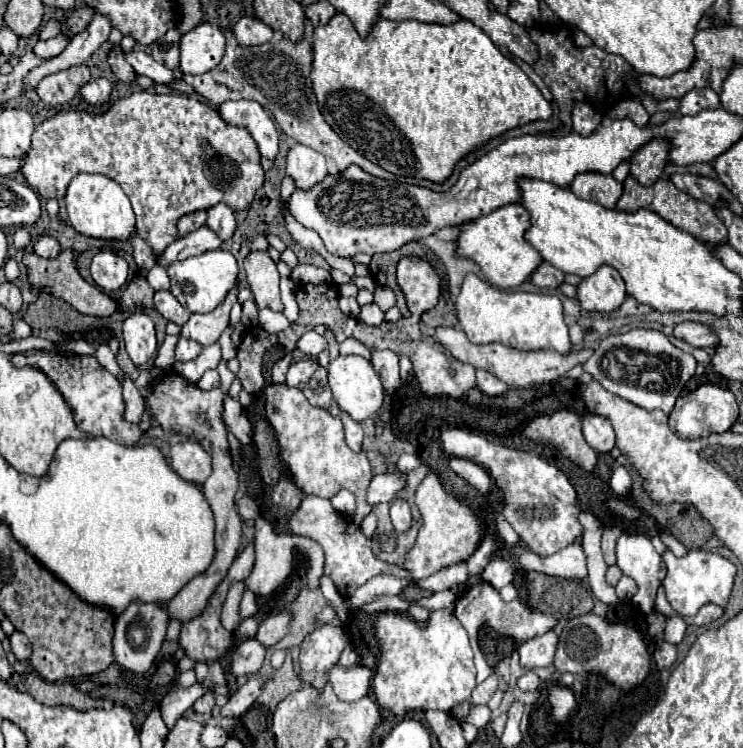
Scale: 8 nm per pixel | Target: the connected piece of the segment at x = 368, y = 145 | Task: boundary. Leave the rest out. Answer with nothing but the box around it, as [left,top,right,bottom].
[311,13,553,183]

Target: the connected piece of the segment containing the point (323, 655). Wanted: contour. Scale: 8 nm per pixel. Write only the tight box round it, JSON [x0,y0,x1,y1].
[299,625,347,689]

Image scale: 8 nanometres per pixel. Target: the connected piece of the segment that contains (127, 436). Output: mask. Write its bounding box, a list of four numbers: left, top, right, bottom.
[9,351,141,445]

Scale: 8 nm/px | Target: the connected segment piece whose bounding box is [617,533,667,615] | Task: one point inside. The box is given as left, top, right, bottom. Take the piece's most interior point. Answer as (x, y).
(635, 555)

